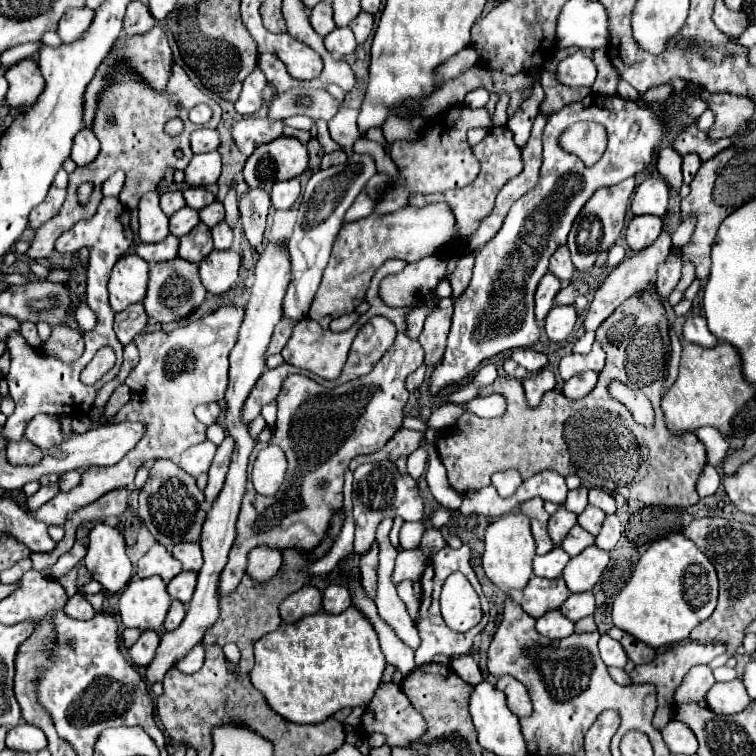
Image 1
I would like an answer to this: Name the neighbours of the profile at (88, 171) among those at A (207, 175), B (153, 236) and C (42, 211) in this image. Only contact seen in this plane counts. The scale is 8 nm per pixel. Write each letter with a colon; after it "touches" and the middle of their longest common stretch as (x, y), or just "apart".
A: touches (189, 161)
B: touches (143, 195)
C: touches (60, 208)

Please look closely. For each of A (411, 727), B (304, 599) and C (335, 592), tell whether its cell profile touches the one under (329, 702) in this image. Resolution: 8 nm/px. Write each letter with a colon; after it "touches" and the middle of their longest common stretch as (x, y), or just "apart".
A: touches (373, 696)
B: touches (301, 617)
C: touches (338, 612)

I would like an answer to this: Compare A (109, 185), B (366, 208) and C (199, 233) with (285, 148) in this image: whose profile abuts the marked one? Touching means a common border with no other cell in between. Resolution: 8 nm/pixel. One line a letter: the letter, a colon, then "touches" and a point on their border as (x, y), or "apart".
A: apart
B: apart
C: apart

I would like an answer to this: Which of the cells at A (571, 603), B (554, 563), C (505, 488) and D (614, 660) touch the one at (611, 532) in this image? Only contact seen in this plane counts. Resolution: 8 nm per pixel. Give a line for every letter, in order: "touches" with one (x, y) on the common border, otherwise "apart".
A: apart
B: apart
C: apart
D: apart

